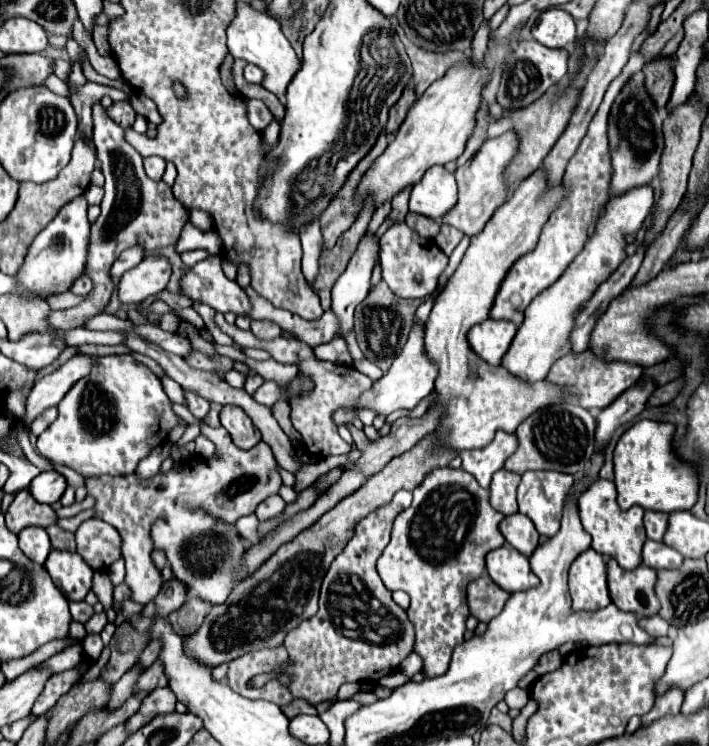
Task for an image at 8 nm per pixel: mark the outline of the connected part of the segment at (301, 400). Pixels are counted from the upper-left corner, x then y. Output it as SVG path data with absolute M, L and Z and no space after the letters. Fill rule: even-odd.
M216 314L216 324L228 334L232 336L234 344L238 344L240 348L262 348L266 350L274 360L283 364L297 364L298 376L308 376L312 382L314 382L314 388L312 392L300 392L300 396L292 396L290 400L290 420L292 420L292 426L300 432L302 436L302 442L306 446L306 450L312 454L312 456L318 456L318 458L326 458L326 456L340 456L340 454L348 454L350 452L350 444L346 444L340 434L338 434L338 428L332 420L334 412L340 410L340 408L354 408L356 406L356 400L360 400L362 392L366 392L370 386L372 386L372 380L364 374L360 374L356 368L352 366L344 366L344 364L334 364L334 362L324 362L324 360L318 360L314 356L314 350L308 348L308 346L295 339L286 339L278 337L274 340L260 340L256 338L250 330L240 330L238 326L230 326L222 314Z

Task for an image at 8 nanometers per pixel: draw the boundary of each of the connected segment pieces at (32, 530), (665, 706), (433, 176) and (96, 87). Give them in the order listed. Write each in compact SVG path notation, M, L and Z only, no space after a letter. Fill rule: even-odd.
M26 526L18 532L20 538L20 550L34 562L44 564L44 560L50 554L50 538L46 534L46 528L42 526Z
M676 686L670 688L668 692L664 692L664 696L658 696L656 702L654 702L654 706L652 706L652 710L642 716L642 726L652 724L660 716L678 714L680 712L680 706L682 706L682 700L684 700L684 690L682 688L676 688Z
M432 166L424 178L412 188L410 212L440 220L456 204L456 178L444 166Z
M68 82L68 98L78 114L78 130L84 138L92 136L92 104L96 104L104 94L110 94L114 100L130 100L126 92L110 86L102 86L102 84L72 86Z

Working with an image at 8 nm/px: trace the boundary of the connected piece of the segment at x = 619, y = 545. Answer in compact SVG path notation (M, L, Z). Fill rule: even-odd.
M596 480L578 500L580 520L584 530L592 536L592 548L608 558L614 558L620 568L632 570L642 564L642 546L646 542L646 530L642 524L644 510L640 506L632 506L630 510L620 510L616 502L616 486L610 480Z

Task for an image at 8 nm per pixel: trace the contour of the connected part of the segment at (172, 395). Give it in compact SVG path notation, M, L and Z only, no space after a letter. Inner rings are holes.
M166 376L166 378L162 378L162 386L164 386L164 392L168 394L168 398L170 398L172 402L186 406L186 404L184 404L184 390L182 390L182 386L180 386L178 382L174 382L172 378Z

